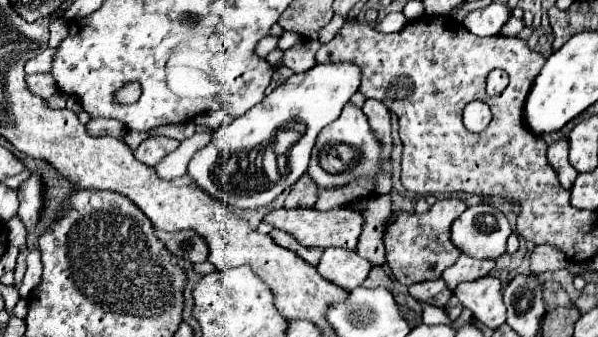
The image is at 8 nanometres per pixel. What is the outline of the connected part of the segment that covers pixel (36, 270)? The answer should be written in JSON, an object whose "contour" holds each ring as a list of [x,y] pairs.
{"contour":[[[32,250],[26,258],[28,262],[28,270],[26,270],[26,276],[24,276],[24,282],[20,286],[20,294],[26,298],[30,294],[32,288],[36,288],[40,284],[40,278],[42,278],[42,262],[40,262],[40,252],[38,250]]]}

